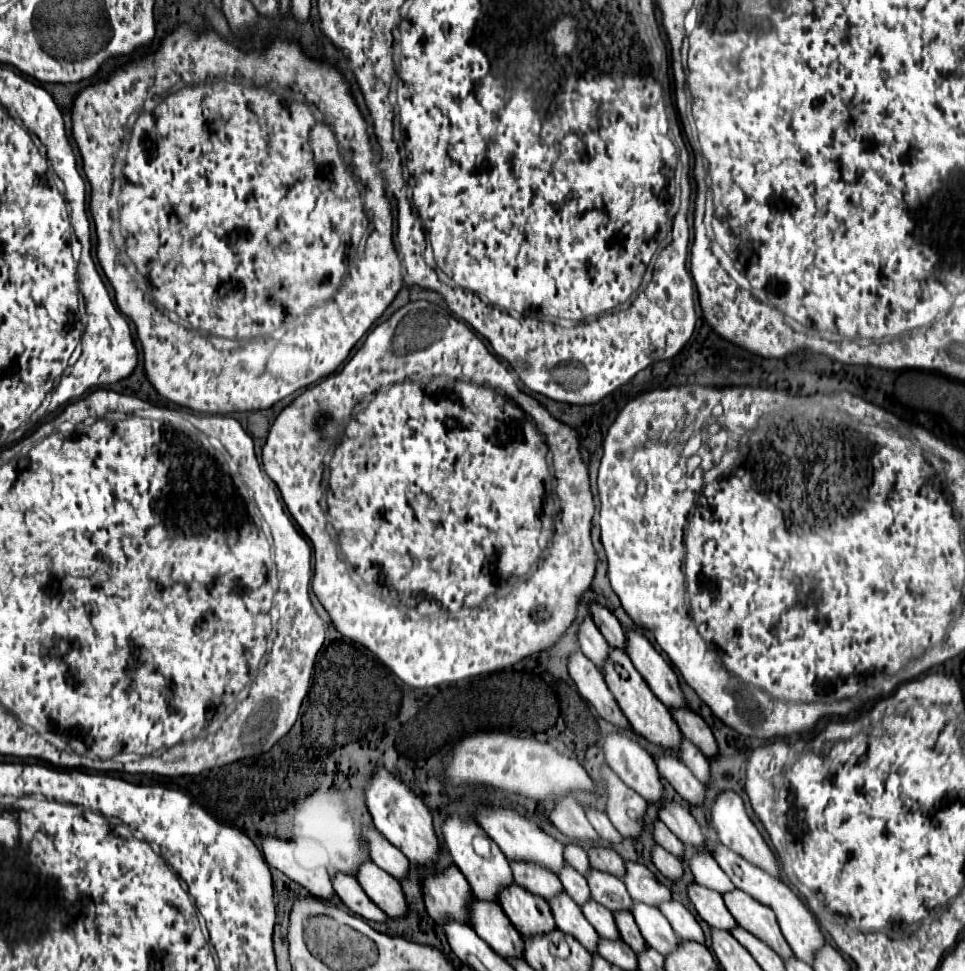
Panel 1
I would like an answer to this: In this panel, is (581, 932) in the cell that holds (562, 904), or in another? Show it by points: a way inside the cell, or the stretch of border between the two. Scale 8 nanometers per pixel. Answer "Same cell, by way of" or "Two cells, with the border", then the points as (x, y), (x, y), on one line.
Same cell, by way of (573, 919)

